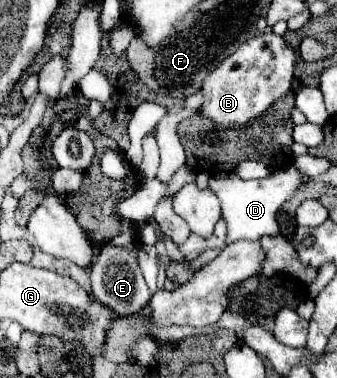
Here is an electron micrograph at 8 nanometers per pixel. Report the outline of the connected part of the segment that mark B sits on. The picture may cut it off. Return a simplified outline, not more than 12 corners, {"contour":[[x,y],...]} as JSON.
{"contour":[[277,34],[239,46],[203,82],[201,114],[243,126],[291,90]]}

